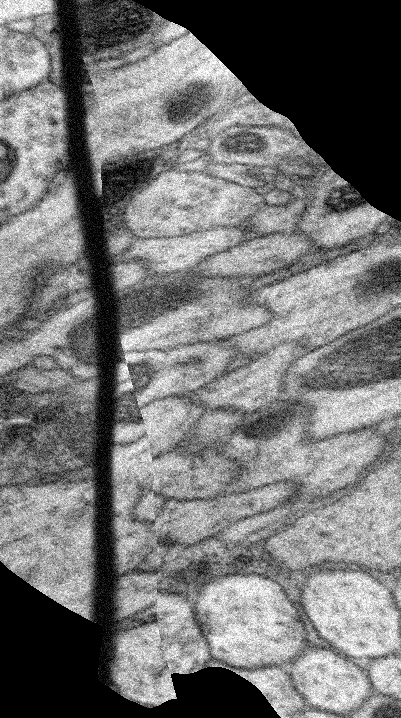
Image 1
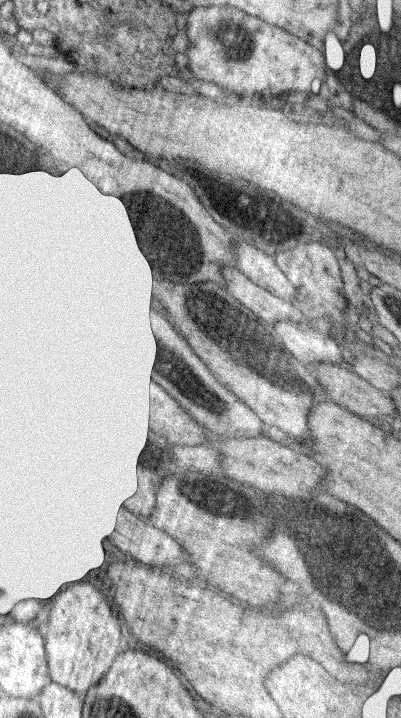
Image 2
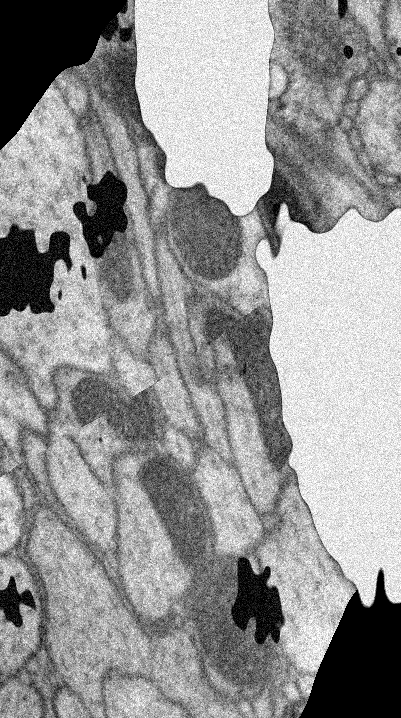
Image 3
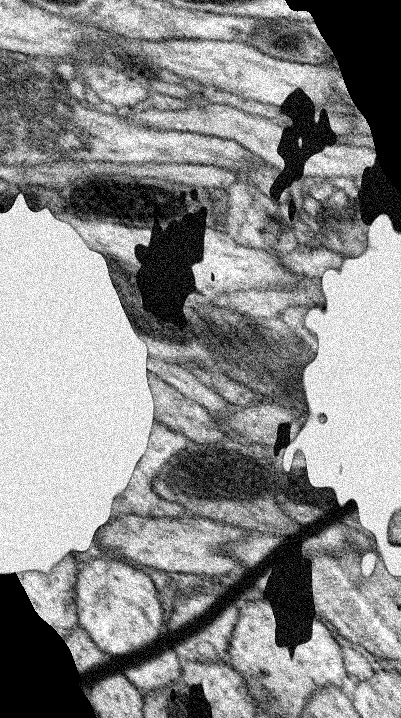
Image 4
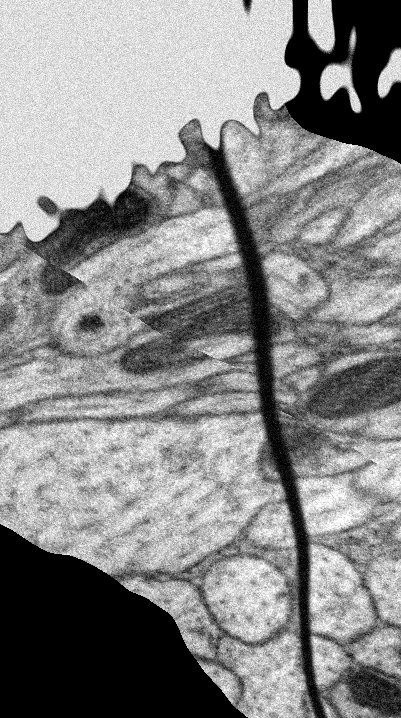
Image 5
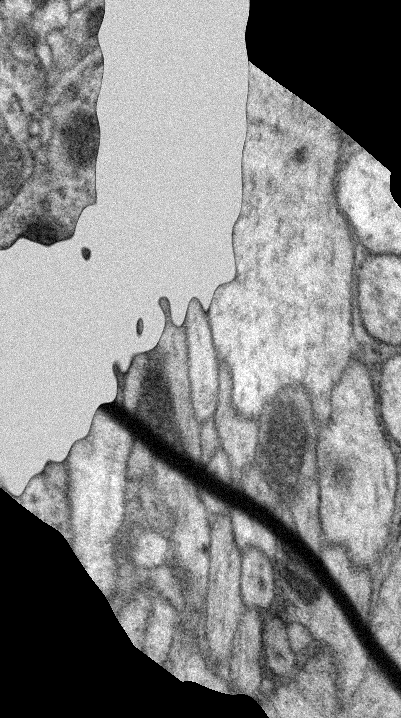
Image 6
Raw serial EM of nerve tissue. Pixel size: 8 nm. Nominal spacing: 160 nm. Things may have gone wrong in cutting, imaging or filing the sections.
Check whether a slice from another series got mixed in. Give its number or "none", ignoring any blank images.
none

